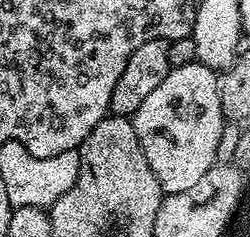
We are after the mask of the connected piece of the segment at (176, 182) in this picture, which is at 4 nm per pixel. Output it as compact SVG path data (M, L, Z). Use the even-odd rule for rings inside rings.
M198 60L170 68L167 79L133 113L131 120L135 135L139 135L139 147L143 147L143 155L147 155L147 163L166 194L195 187L209 168L218 164L221 132L227 128L227 122L219 107L217 78L214 70Z

